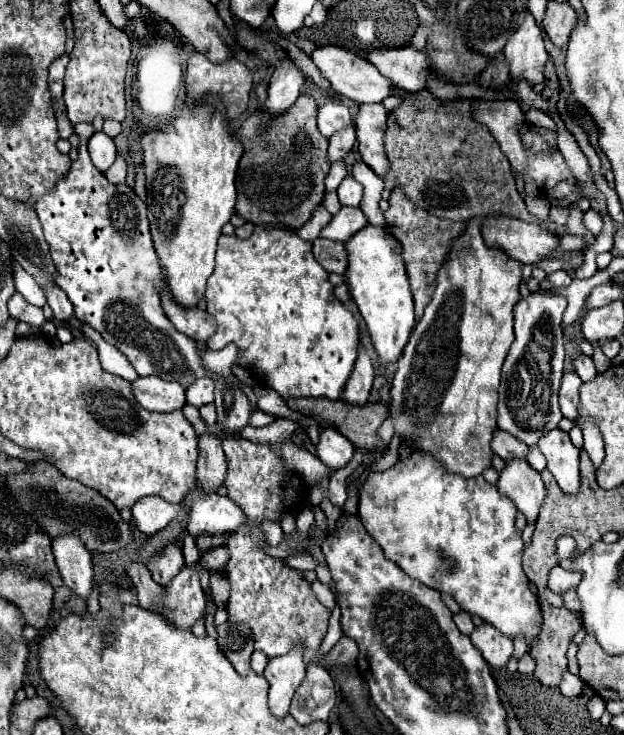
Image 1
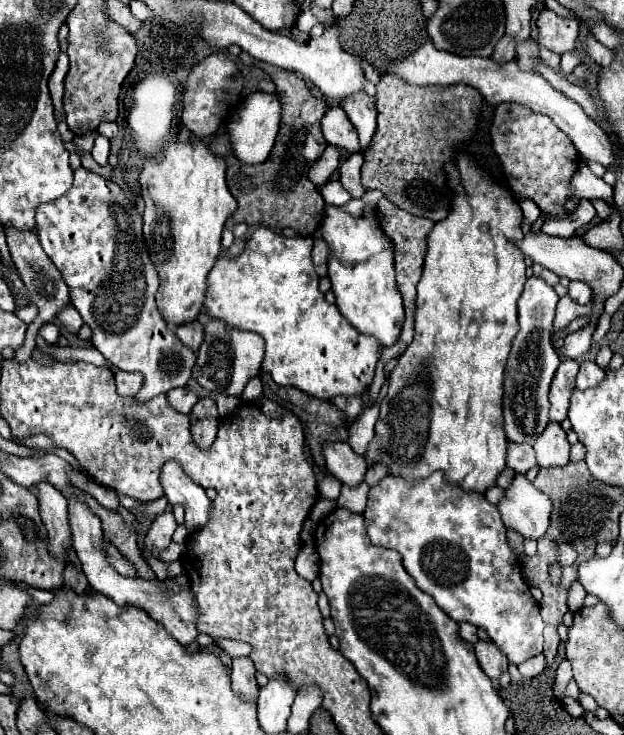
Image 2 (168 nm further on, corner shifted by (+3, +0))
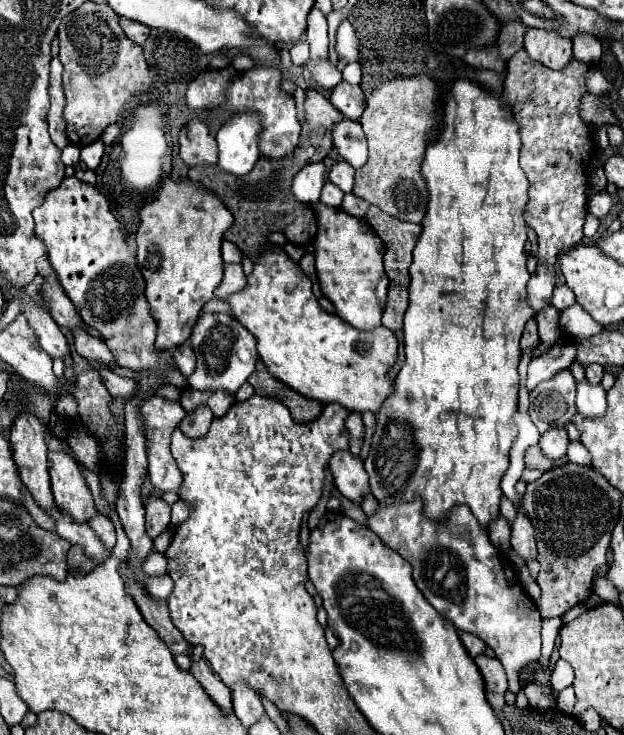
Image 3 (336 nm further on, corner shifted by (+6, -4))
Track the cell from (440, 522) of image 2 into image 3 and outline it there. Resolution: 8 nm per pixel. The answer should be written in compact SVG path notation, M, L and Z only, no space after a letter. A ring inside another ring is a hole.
M420 500L392 508L380 504L378 512L368 516L368 528L412 564L416 586L444 618L452 620L458 630L478 636L496 652L508 674L508 690L518 694L520 670L540 658L540 614L528 594L522 592L516 574L512 592L512 566L494 548L488 532L476 524L468 506L454 508L438 532L440 524L424 520Z

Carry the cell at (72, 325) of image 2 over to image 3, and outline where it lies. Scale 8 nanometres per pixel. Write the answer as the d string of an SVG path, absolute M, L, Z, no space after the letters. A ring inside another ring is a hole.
M80 328L80 332L74 332L74 346L76 346L76 352L80 356L84 356L86 360L98 360L98 362L104 362L108 366L116 364L116 358L108 350L108 346L104 344L104 340L90 336L82 328Z

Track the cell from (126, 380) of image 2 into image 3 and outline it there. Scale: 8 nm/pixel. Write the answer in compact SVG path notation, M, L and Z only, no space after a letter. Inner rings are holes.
M100 368L98 372L100 372L100 378L102 378L104 386L108 388L108 392L112 396L128 396L128 392L136 390L136 382L130 380L130 378L122 378L108 368Z

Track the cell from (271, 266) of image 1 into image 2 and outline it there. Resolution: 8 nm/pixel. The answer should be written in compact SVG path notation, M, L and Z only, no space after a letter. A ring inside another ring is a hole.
M259 226L237 258L221 254L215 262L207 278L205 312L213 320L223 320L233 328L259 334L265 340L265 358L261 370L267 372L279 386L295 386L321 400L363 394L375 376L379 342L351 326L349 320L341 316L337 306L327 304L323 292L319 290L319 276L311 262L311 248L311 236L285 238L267 226Z

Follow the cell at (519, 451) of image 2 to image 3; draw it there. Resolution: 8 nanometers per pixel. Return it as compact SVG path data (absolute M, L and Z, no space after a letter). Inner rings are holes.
M536 444L536 446L530 446L530 448L528 448L524 460L526 460L526 468L538 468L538 470L544 470L544 472L546 472L546 470L550 470L550 468L554 468L554 466L564 466L564 464L568 462L568 456L562 456L562 458L558 458L558 460L550 460L550 458L546 458L546 456L542 454L540 446Z

